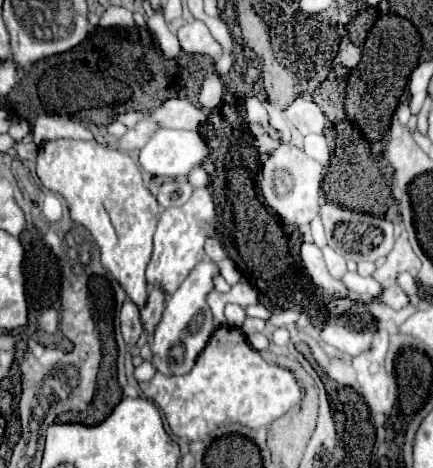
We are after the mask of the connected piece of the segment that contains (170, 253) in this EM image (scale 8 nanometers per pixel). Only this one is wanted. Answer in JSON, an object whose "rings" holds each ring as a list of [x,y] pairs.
{"rings":[[[194,190],[194,194],[184,206],[166,208],[154,234],[154,254],[146,270],[148,284],[160,284],[166,294],[172,294],[204,256],[204,242],[208,240],[208,234],[216,230],[216,226],[216,204],[208,190]]]}

